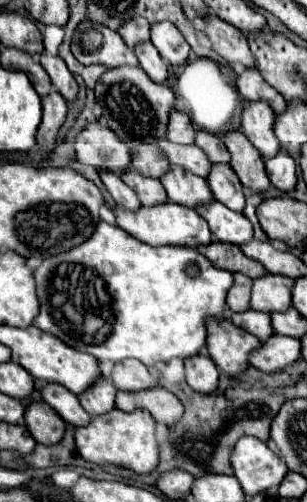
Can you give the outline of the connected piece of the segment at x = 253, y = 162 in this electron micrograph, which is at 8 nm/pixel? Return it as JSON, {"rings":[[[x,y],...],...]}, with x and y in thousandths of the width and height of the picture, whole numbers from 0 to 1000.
{"rings":[[[739,261],[726,269],[726,285],[752,305],[746,329],[759,333],[765,349],[779,353],[792,373],[811,373],[824,380],[863,380],[876,376],[876,353],[863,345],[857,313],[837,305],[837,297],[811,285],[811,277],[785,261]]]}

